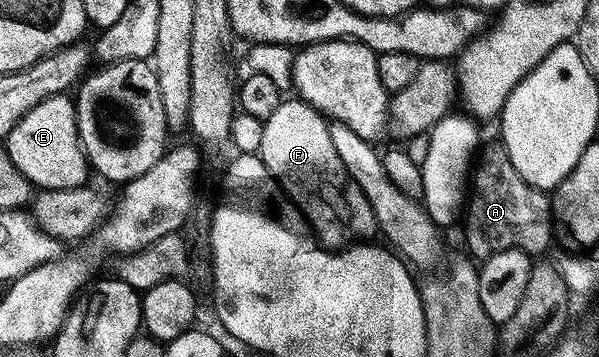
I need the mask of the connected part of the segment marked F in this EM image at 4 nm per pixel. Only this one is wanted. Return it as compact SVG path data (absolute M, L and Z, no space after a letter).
M285 99L278 106L278 110L274 110L274 114L270 114L270 118L263 121L261 128L264 129L258 133L258 159L261 165L266 169L267 175L276 177L287 199L296 205L307 227L323 247L329 250L343 250L357 242L371 241L375 237L372 235L377 235L378 232L374 210L370 210L366 194L358 190L358 186L344 171L342 158L338 158L338 150L334 150L334 142L330 142L329 121L303 100L291 99Z

